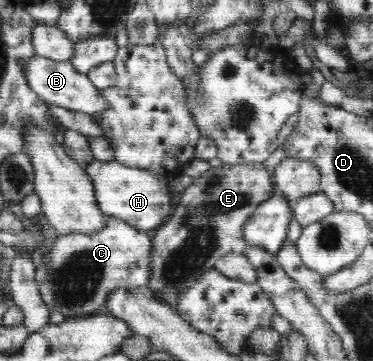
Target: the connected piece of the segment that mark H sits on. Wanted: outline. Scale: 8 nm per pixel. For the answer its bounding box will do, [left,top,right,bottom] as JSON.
[84,160,176,231]

